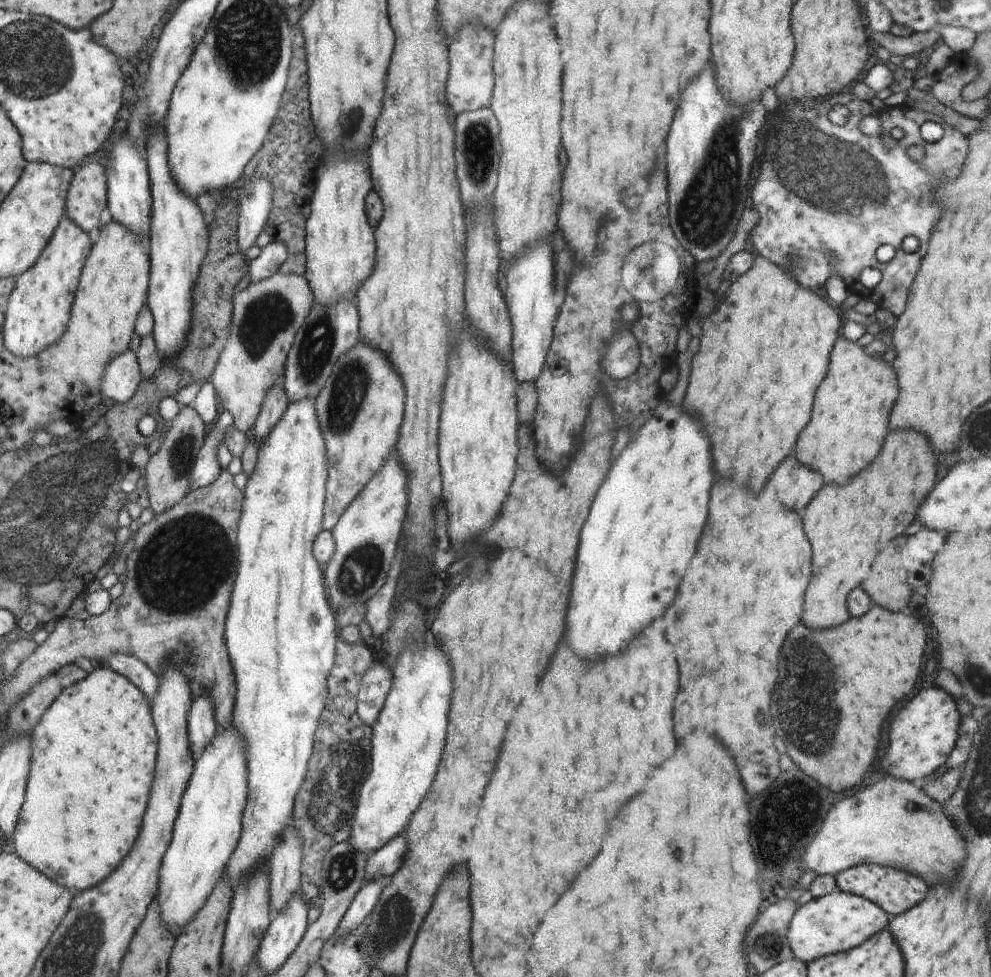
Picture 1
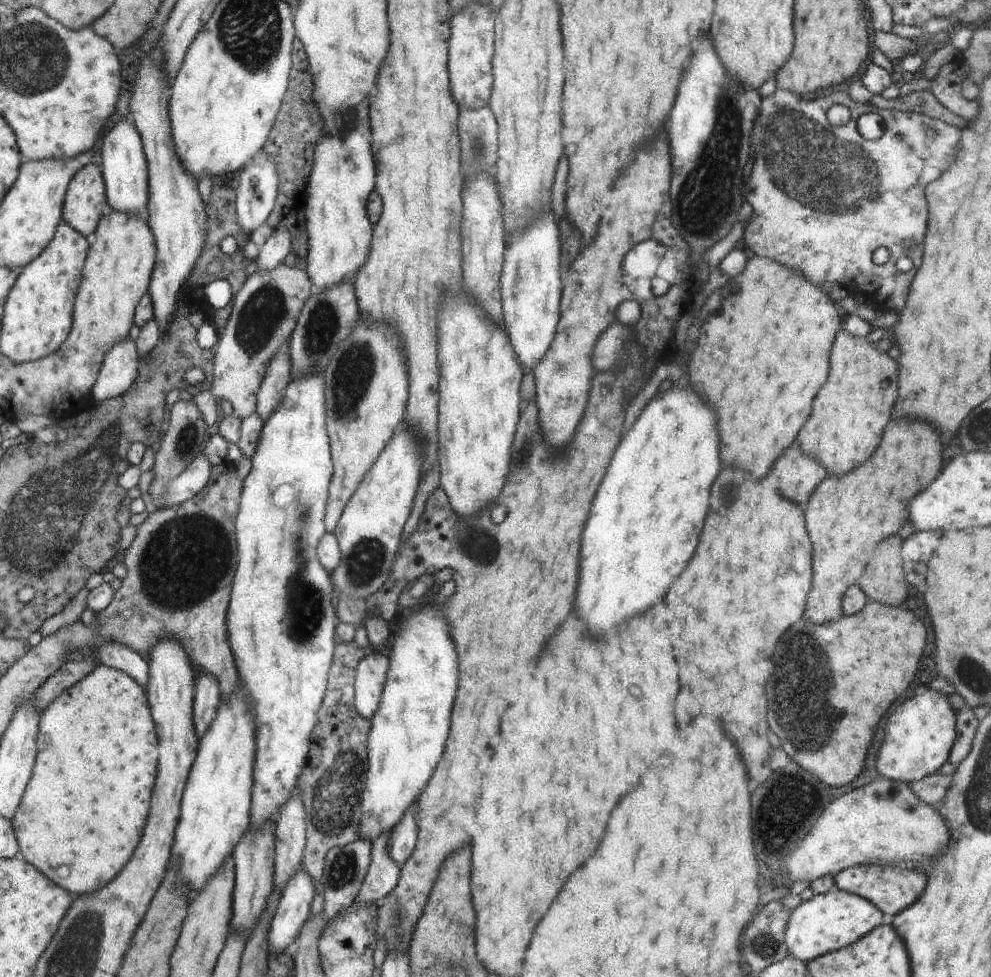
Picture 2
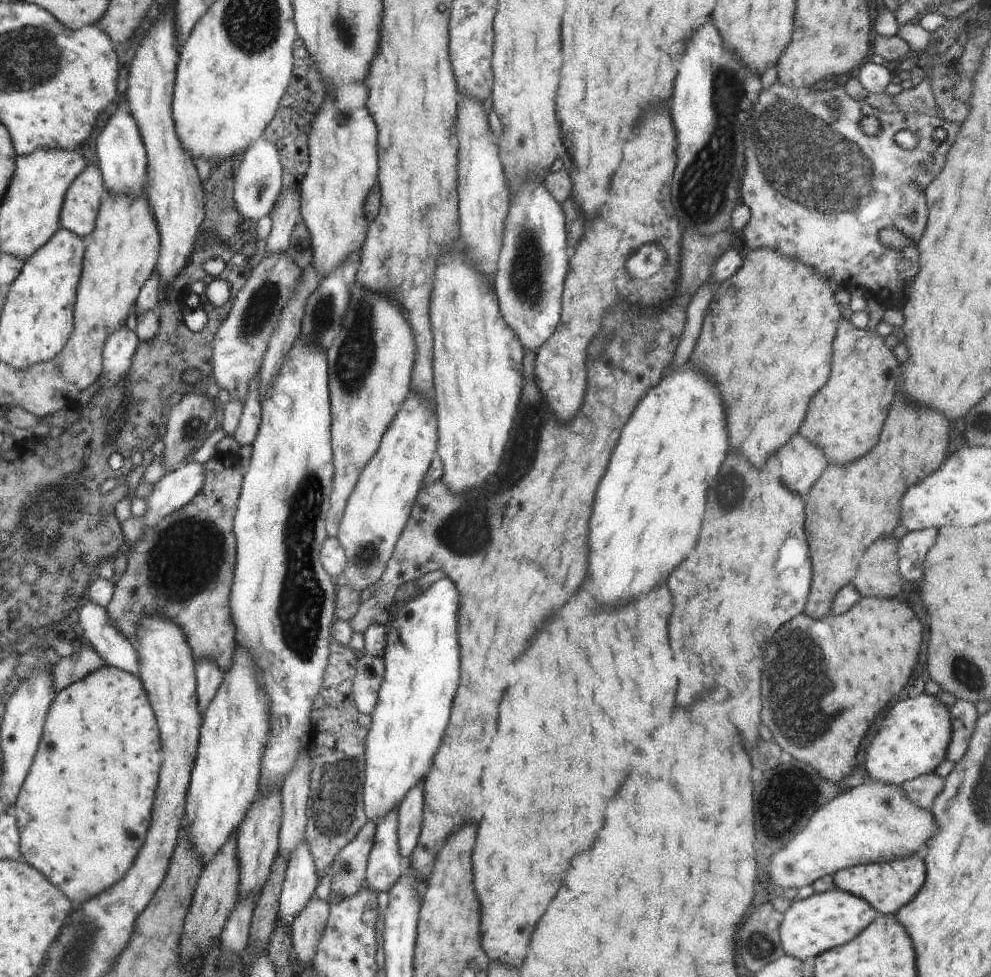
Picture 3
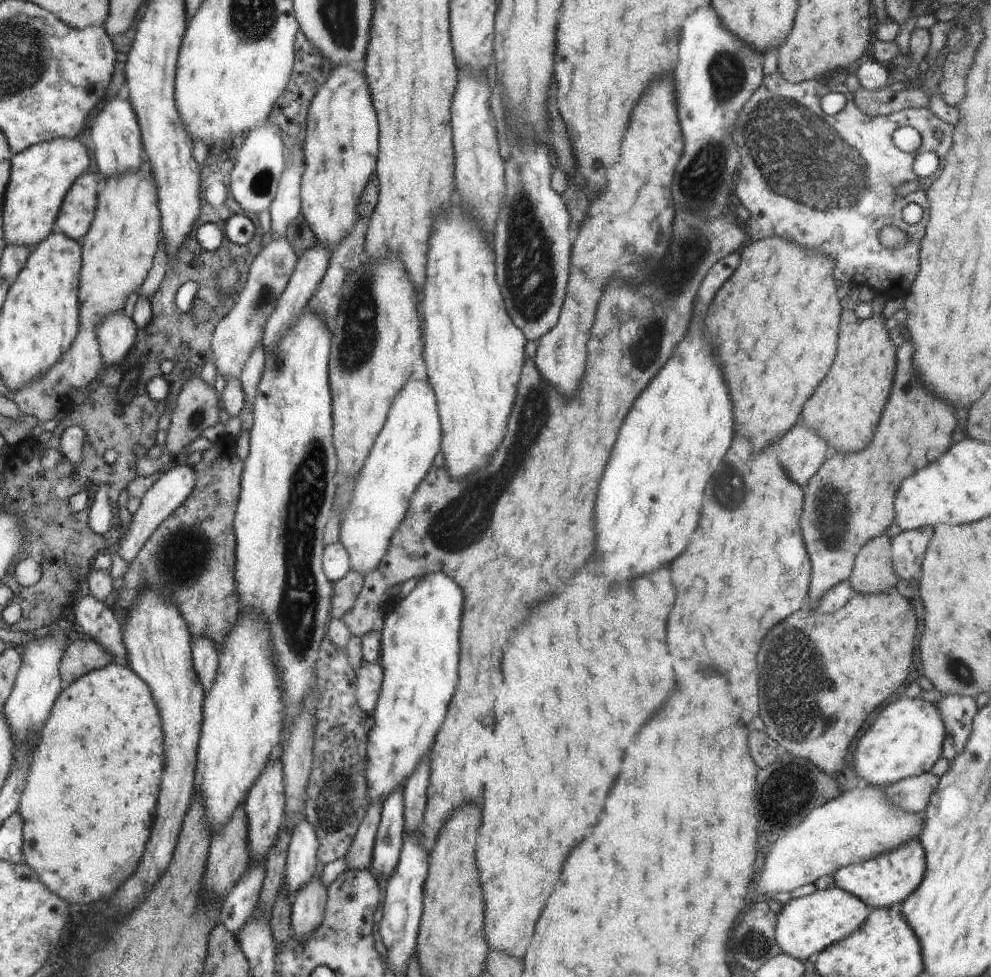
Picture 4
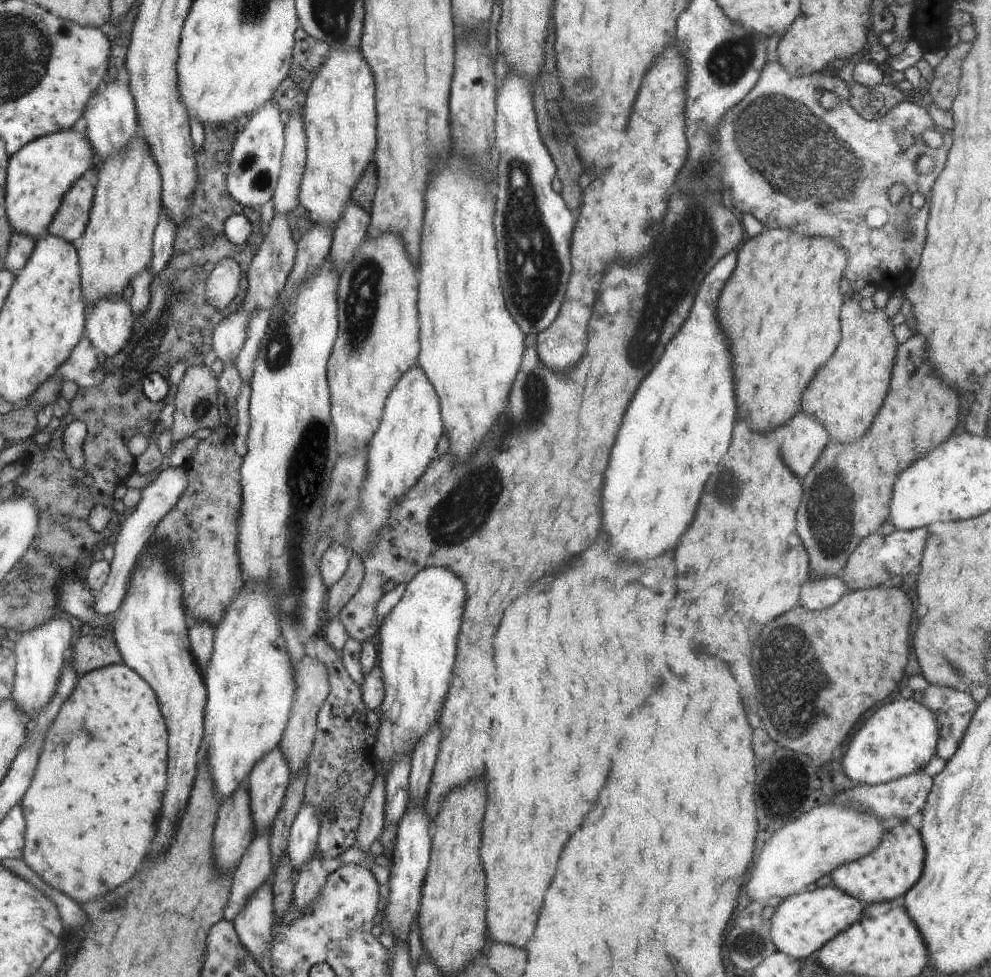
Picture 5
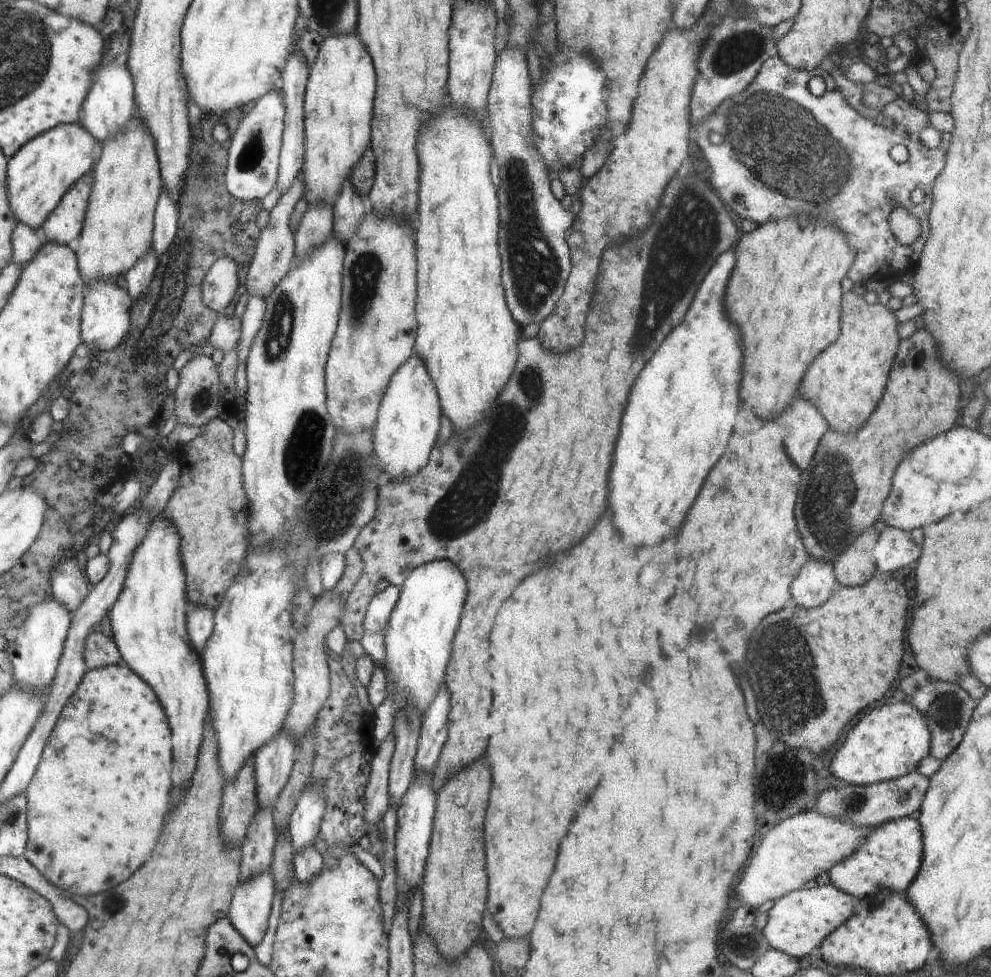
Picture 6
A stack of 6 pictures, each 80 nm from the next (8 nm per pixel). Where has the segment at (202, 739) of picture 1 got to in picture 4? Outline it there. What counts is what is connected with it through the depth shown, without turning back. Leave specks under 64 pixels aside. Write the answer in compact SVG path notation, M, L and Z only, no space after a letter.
M191 636L192 651L194 652L195 670L199 672L200 682L204 691L211 690L212 684L219 674L218 651L212 638L206 636Z

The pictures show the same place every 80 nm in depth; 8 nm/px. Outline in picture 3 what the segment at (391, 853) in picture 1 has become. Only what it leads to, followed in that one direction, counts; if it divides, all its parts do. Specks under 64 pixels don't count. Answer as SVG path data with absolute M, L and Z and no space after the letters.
M423 782L412 787L397 808L397 843L400 856L405 861L414 852L423 825Z

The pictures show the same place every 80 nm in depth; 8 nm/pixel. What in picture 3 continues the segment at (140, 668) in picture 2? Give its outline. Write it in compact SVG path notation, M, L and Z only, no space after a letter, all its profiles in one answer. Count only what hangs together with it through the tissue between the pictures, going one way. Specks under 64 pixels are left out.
M88 602L79 613L85 639L108 666L139 676L140 657L133 644L109 621L105 607Z

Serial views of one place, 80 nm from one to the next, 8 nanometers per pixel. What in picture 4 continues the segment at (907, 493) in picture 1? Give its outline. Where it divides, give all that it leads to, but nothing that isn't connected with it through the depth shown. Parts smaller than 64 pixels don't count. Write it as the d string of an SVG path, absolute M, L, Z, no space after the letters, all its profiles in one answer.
M910 342L903 343L897 352L898 368L892 392L874 432L874 440L862 452L828 458L806 484L800 526L812 562L810 604L814 608L830 588L850 579L860 548L892 524L894 498L900 482L944 455L952 445L952 432L957 423L954 407L932 398L924 390L912 370L914 346Z

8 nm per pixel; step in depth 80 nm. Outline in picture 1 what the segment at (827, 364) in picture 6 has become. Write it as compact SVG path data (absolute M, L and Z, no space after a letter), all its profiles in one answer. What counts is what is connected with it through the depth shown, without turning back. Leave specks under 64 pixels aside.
M840 332L830 356L828 374L816 390L812 420L800 432L796 458L820 473L825 483L844 486L880 454L882 442L888 434L890 410L898 392L892 366L883 358L869 356L863 347L847 340Z

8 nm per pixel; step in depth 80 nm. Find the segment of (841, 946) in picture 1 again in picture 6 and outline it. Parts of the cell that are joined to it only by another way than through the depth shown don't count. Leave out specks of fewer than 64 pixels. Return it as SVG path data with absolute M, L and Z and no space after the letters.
M832 883L818 885L811 889L796 889L790 894L775 900L768 911L768 921L761 930L772 949L792 955L797 959L804 958L821 942L854 915L858 899L838 890Z

